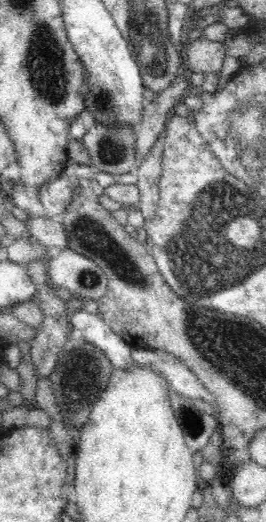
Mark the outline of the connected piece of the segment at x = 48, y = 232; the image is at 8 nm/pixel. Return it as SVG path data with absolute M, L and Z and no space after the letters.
M26 212L26 228L29 234L52 252L69 249L64 225L59 220L35 216Z

